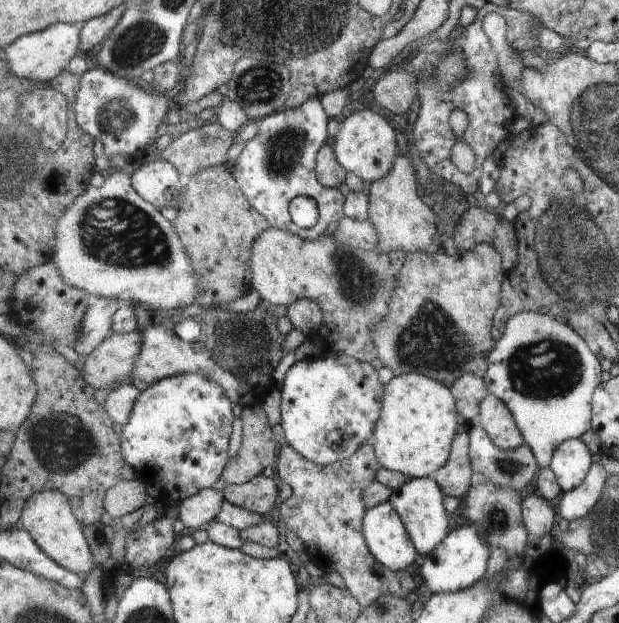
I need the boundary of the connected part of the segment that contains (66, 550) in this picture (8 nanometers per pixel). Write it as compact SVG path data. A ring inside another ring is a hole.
M49 490L34 495L29 500L20 526L37 540L55 561L72 572L86 576L98 566L92 547L85 533L85 526L77 517L70 497L59 490Z

